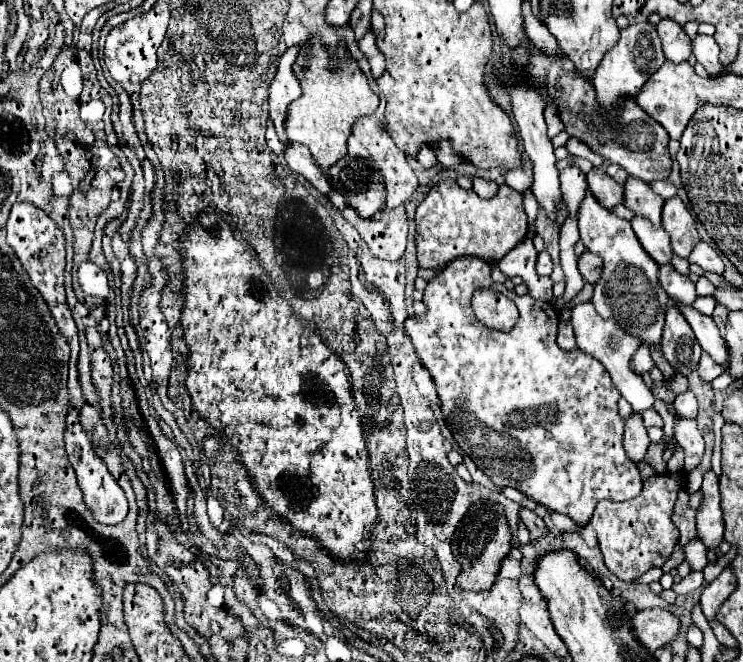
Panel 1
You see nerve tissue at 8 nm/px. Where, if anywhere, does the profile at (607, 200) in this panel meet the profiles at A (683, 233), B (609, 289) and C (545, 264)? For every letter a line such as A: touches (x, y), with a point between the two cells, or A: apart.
A: apart
B: touches (597, 200)
C: apart

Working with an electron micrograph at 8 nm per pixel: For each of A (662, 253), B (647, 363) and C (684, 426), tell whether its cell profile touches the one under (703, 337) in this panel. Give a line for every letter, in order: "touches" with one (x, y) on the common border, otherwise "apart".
A: apart
B: apart
C: apart

